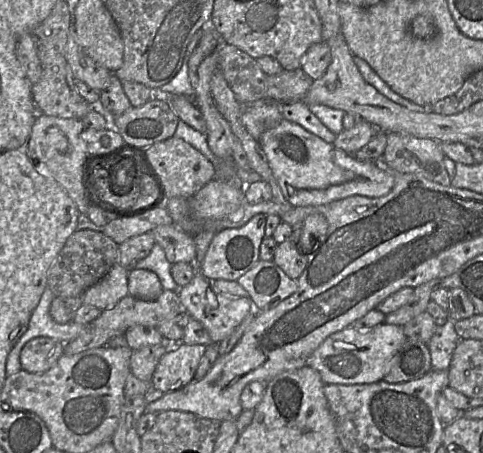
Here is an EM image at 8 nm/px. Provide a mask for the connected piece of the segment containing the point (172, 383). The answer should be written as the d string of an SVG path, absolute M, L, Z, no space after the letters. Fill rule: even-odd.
M183 342L170 346L154 371L152 388L168 393L190 384L206 348L205 345L188 345Z

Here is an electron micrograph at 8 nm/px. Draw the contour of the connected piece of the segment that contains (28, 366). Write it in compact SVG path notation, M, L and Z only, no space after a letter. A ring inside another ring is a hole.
M36 337L20 352L21 368L30 373L43 373L52 368L64 354L65 345L53 338Z

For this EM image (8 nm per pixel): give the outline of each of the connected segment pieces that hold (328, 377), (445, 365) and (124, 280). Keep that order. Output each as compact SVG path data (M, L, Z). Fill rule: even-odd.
M383 323L367 331L345 328L329 336L306 360L305 366L317 370L324 384L368 384L384 380L395 355L407 340L401 326Z
M450 319L438 327L428 342L431 355L432 369L448 371L451 365L453 352L460 338L455 330L455 322Z
M118 262L112 266L110 271L96 284L88 288L82 294L83 305L92 305L100 310L112 309L128 293L128 269Z

